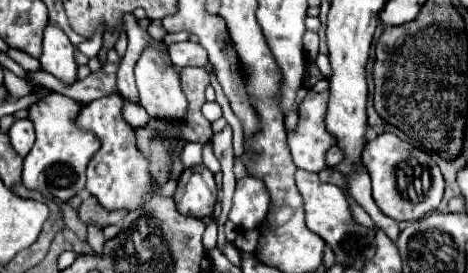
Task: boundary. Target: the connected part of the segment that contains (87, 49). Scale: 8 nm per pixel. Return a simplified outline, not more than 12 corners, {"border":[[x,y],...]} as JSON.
{"border":[[101,35],[85,39],[77,49],[83,55],[97,57],[101,49]]}

